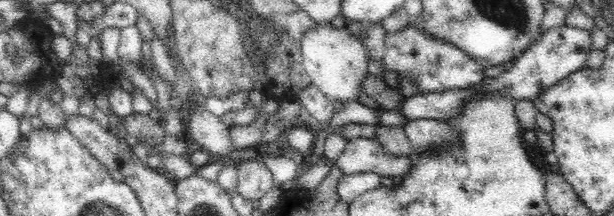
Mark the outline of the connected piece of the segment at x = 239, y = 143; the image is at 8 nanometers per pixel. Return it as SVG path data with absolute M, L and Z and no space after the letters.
M265 98L262 102L259 115L251 124L247 126L235 126L229 129L230 138L235 150L255 147L263 141L265 120L269 118L269 114L273 114L273 112L279 109L280 104L278 102L267 102L267 98Z

